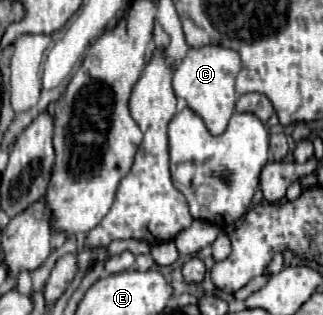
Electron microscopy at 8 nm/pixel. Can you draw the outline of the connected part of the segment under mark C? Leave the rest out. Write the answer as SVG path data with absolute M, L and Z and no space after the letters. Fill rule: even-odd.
M204 46L204 48L190 48L186 58L174 72L174 92L178 98L184 98L188 106L210 126L212 134L222 134L226 130L230 116L234 114L236 92L234 80L238 70L242 68L238 52L224 48L224 46Z

